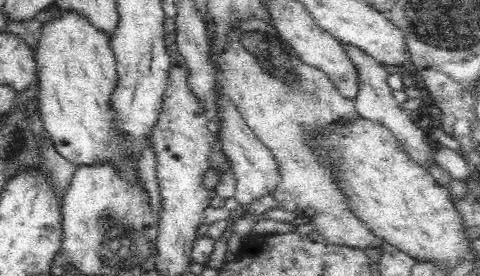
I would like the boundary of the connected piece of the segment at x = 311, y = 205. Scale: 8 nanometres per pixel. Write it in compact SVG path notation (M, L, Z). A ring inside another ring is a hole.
M257 16L244 21L241 27L229 34L225 51L217 54L216 61L223 72L223 92L236 105L238 112L256 135L256 139L267 145L275 157L280 182L276 184L276 189L270 196L276 201L277 208L295 212L296 218L310 219L308 224L314 227L312 232L319 233L328 243L361 248L362 251L366 248L384 246L384 241L372 234L367 225L352 212L348 205L349 199L340 189L333 171L329 170L328 166L322 166L321 159L313 154L312 147L306 141L306 133L328 129L337 121L364 119L356 110L353 100L345 99L324 71L302 62L297 52L280 38L276 27L262 22Z

